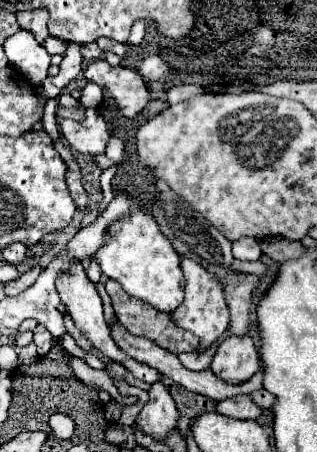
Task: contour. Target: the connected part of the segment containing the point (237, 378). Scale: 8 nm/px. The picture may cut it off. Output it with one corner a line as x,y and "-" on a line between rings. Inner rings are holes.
228,336
216,350
212,370
226,382
246,382
260,368
260,354
250,336

